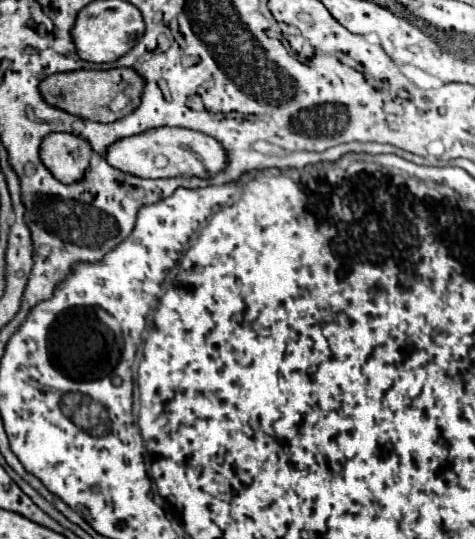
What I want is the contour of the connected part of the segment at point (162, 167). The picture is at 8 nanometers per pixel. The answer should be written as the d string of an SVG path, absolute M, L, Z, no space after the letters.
M152 128L140 136L130 136L118 140L108 148L108 164L114 168L140 176L140 178L176 178L176 176L198 176L212 178L214 174L226 170L228 158L224 146L202 132L188 128Z

